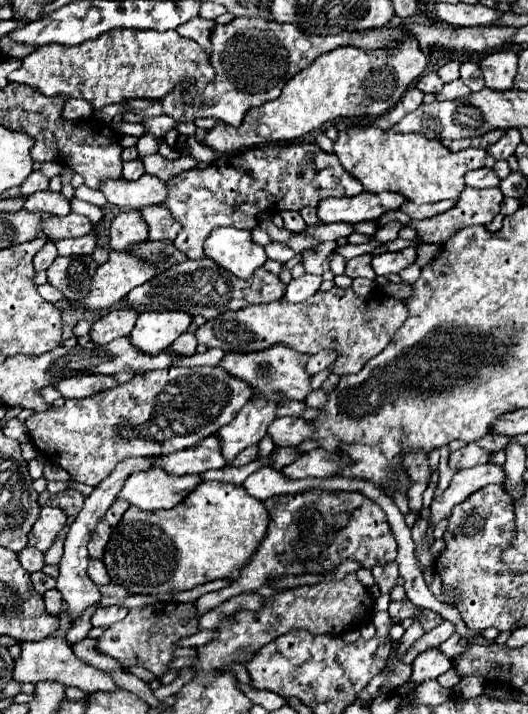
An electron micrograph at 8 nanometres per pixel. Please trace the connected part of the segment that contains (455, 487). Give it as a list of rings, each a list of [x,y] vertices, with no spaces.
[[[478,464],[466,470],[458,470],[450,482],[450,486],[446,488],[446,492],[442,494],[440,500],[434,500],[430,510],[432,510],[432,518],[430,522],[436,524],[442,518],[448,518],[452,508],[460,502],[464,502],[472,492],[480,490],[482,486],[488,484],[504,484],[506,472],[504,466],[498,464]]]

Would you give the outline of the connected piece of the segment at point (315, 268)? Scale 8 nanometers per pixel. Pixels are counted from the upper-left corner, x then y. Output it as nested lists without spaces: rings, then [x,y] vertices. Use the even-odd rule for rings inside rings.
[[[308,252],[306,256],[304,256],[304,270],[308,272],[308,274],[322,274],[322,264],[324,264],[324,260],[326,260],[326,256],[320,256],[320,254],[314,254],[314,252]]]

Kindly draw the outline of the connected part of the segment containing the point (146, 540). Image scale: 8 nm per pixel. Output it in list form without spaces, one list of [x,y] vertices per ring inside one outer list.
[[[202,482],[186,500],[170,510],[146,512],[130,506],[114,528],[106,550],[104,566],[112,584],[120,584],[132,594],[162,594],[162,592],[182,592],[198,584],[228,578],[256,552],[260,540],[268,528],[268,512],[260,500],[254,500],[244,486],[224,484],[224,482]]]

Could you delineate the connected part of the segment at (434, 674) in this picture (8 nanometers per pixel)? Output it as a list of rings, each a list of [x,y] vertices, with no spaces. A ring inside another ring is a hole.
[[[438,648],[434,650],[426,650],[422,652],[414,664],[412,664],[414,672],[412,672],[412,682],[414,684],[420,684],[424,680],[430,680],[430,678],[438,678],[440,674],[444,674],[446,670],[452,668],[452,660],[440,652]]]

